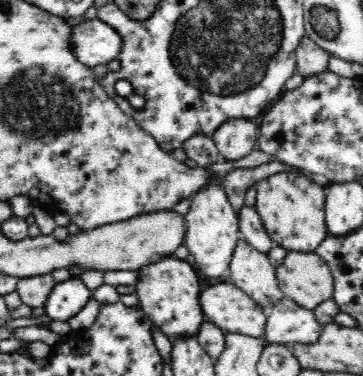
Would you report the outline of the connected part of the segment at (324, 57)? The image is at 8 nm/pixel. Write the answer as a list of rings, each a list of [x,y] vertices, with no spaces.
[[[306,35],[295,49],[295,57],[297,73],[308,78],[327,71],[332,56]]]

